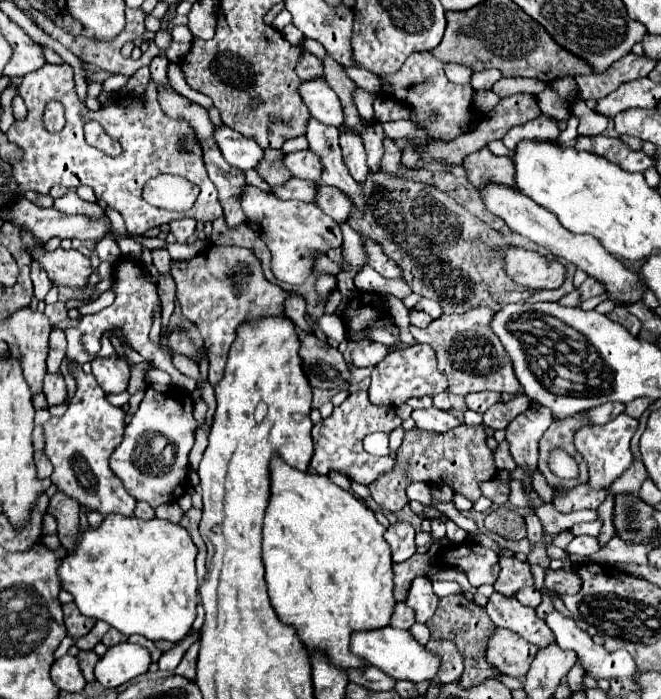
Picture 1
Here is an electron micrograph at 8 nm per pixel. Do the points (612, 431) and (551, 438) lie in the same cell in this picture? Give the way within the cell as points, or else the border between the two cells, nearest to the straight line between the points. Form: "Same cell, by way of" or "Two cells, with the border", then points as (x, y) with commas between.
Two cells, with the border (587, 424), (586, 427), (577, 430), (577, 433), (574, 435), (575, 450), (583, 457), (583, 460), (586, 462), (587, 468)

